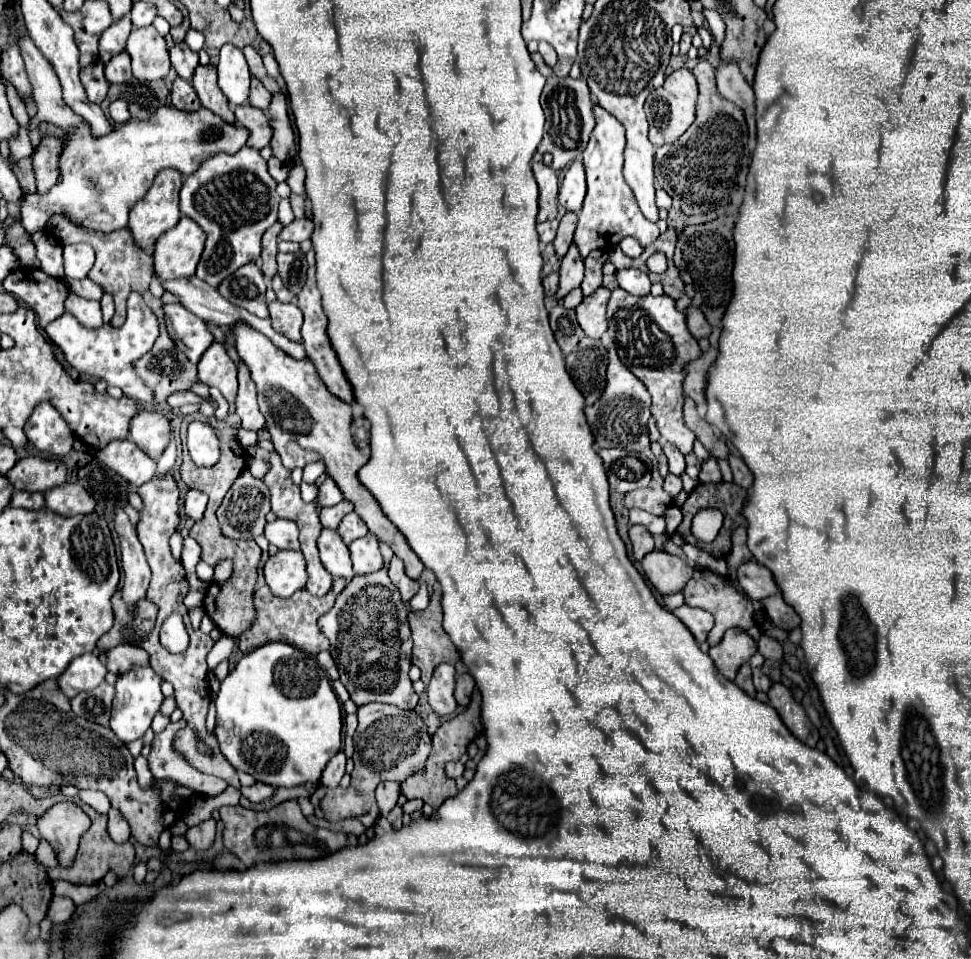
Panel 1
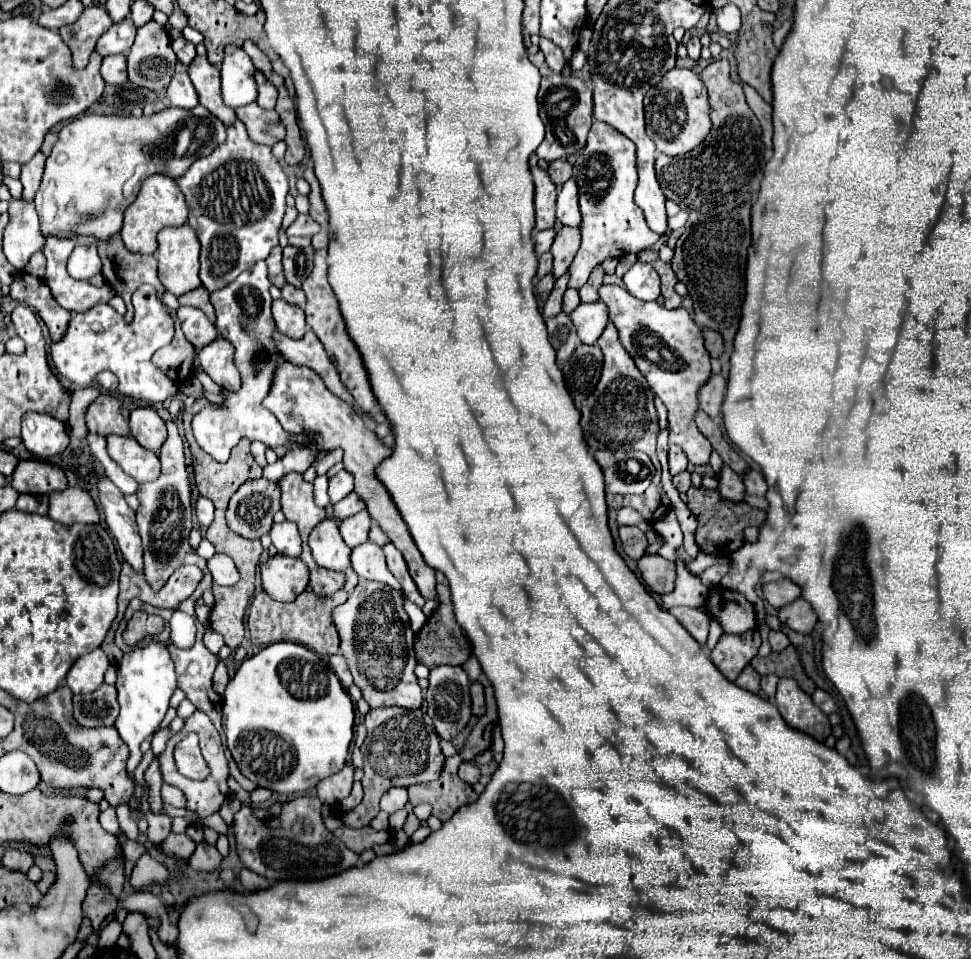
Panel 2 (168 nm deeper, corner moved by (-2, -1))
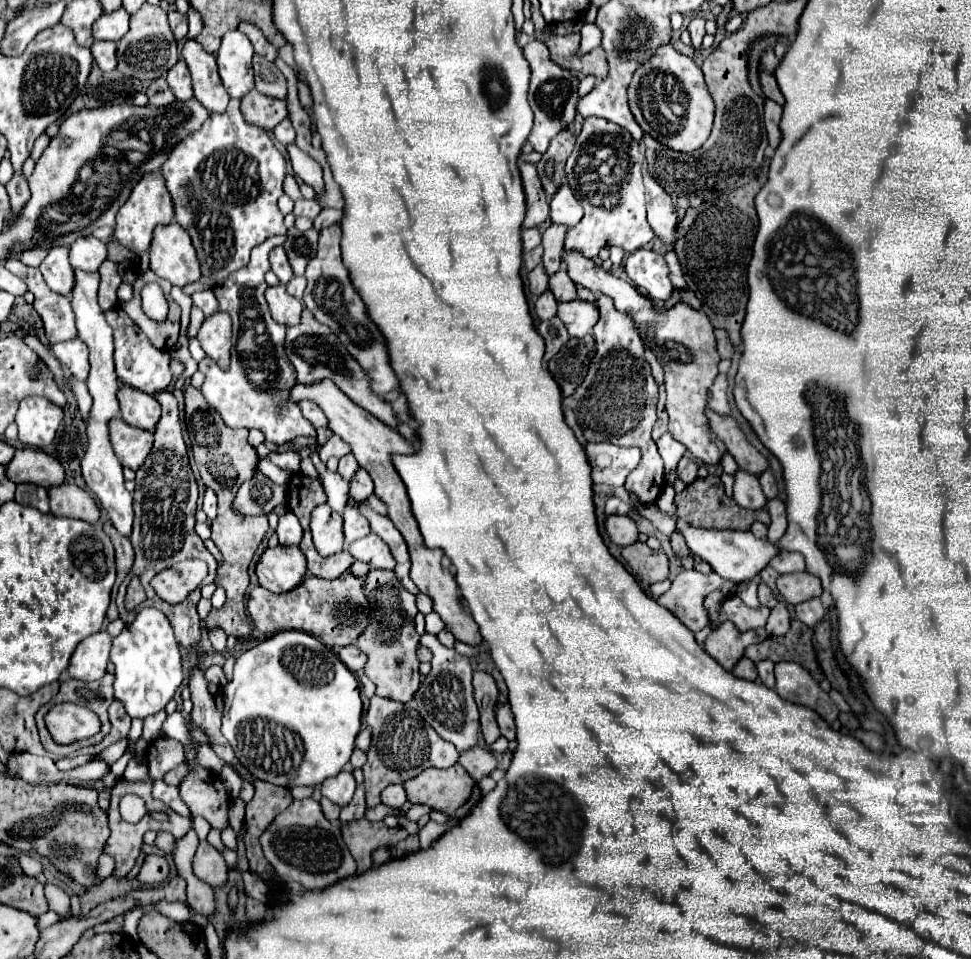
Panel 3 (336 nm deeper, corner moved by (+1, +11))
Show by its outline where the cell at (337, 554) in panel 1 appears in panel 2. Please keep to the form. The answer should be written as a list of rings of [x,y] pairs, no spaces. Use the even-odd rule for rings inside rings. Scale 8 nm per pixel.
[[[324,519],[316,525],[310,533],[310,549],[314,561],[324,569],[344,573],[350,567],[350,547],[342,541],[334,519]]]

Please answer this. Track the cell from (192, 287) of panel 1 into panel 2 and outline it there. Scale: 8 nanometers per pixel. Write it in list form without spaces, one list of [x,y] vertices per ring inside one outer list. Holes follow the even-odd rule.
[[[274,331],[272,333],[272,339],[280,351],[280,355],[290,361],[290,363],[296,363],[296,365],[306,365],[306,367],[312,367],[320,377],[322,381],[326,383],[326,387],[342,397],[346,403],[352,403],[352,397],[350,393],[344,389],[344,385],[340,383],[340,377],[338,377],[338,371],[334,367],[334,363],[330,361],[330,357],[326,355],[322,343],[318,337],[314,337],[312,331],[308,331],[300,341],[294,341],[294,339],[288,339],[286,335]]]

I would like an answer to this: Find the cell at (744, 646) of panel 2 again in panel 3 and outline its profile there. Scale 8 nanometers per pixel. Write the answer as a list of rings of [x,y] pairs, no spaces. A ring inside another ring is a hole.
[[[723,621],[705,641],[705,651],[727,671],[743,657],[747,645],[761,643],[767,637],[765,629],[753,629],[741,633],[731,621]]]

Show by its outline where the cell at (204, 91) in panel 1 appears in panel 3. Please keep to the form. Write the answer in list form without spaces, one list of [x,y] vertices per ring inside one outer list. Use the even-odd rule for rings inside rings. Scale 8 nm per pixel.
[[[189,39],[183,47],[183,59],[191,71],[195,99],[211,113],[225,113],[229,103],[229,93],[225,91],[219,73],[215,55],[207,53],[197,41]]]

